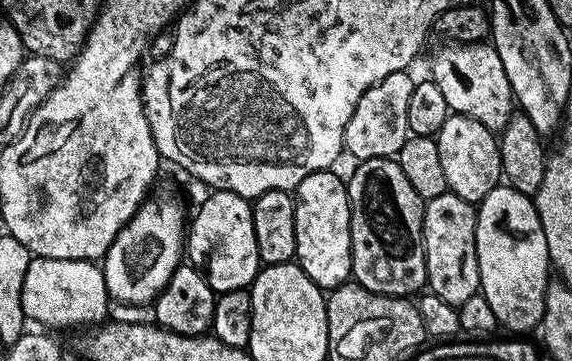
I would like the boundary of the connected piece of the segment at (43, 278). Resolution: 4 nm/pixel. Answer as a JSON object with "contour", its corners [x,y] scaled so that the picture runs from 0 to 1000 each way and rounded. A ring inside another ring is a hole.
{"contour":[[[58,709],[38,778],[37,850],[44,881],[80,906],[157,906],[187,881],[192,825],[178,742],[163,720],[100,720]]]}

